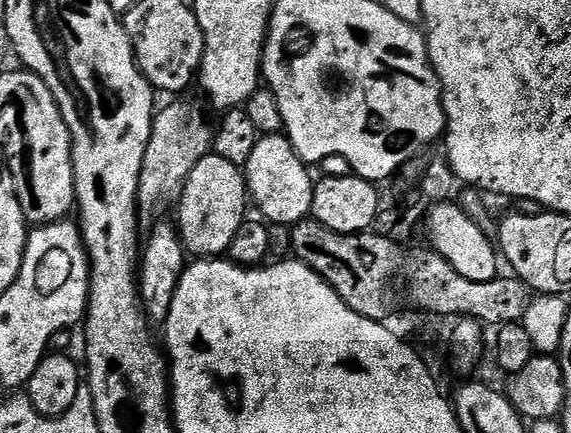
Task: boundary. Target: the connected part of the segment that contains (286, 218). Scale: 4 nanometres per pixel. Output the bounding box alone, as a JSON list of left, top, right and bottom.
[243,136,314,227]

